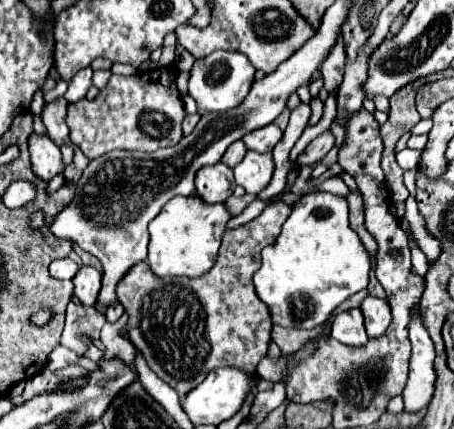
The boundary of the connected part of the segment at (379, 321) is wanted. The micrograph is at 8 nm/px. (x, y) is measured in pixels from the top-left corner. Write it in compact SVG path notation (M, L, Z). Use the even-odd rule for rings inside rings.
M369 294L361 302L361 312L365 316L365 328L367 328L369 338L377 338L385 334L387 326L391 324L391 310L389 310L387 300Z

